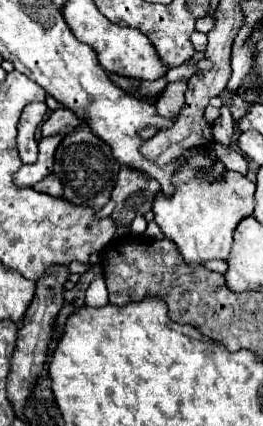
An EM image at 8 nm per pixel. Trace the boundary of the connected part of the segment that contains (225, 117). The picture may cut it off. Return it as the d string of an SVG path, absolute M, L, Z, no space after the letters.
M221 105L221 117L213 125L213 139L215 143L221 143L223 147L231 145L231 135L233 135L235 121L229 113L229 105Z

